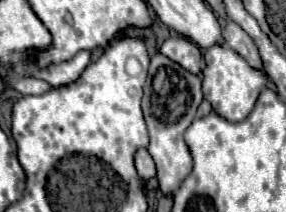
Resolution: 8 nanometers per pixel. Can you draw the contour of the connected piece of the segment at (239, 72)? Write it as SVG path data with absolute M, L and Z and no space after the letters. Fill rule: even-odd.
M213 45L211 49L205 51L205 69L203 69L203 97L211 103L213 111L231 121L231 123L237 123L237 121L243 121L257 97L259 97L259 91L267 85L267 79L261 71L257 69L251 69L247 65L247 61L243 57L239 57L237 53L233 53L233 49L229 49L227 45Z

